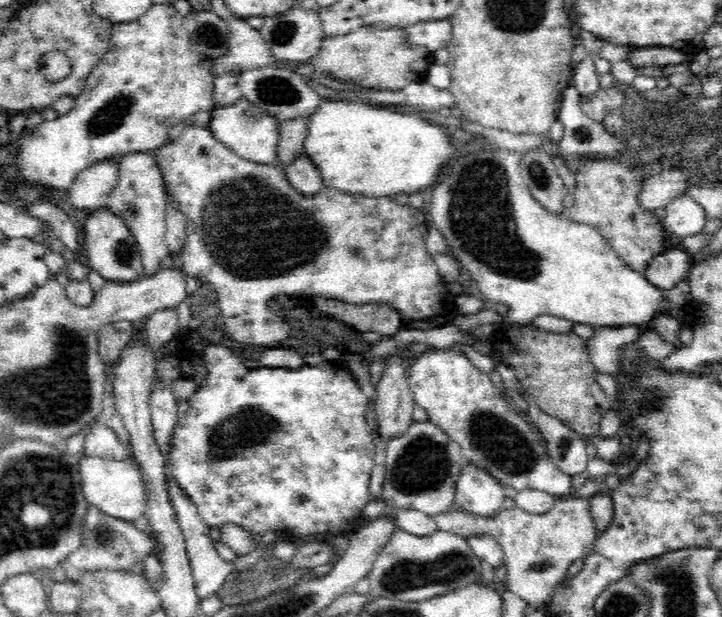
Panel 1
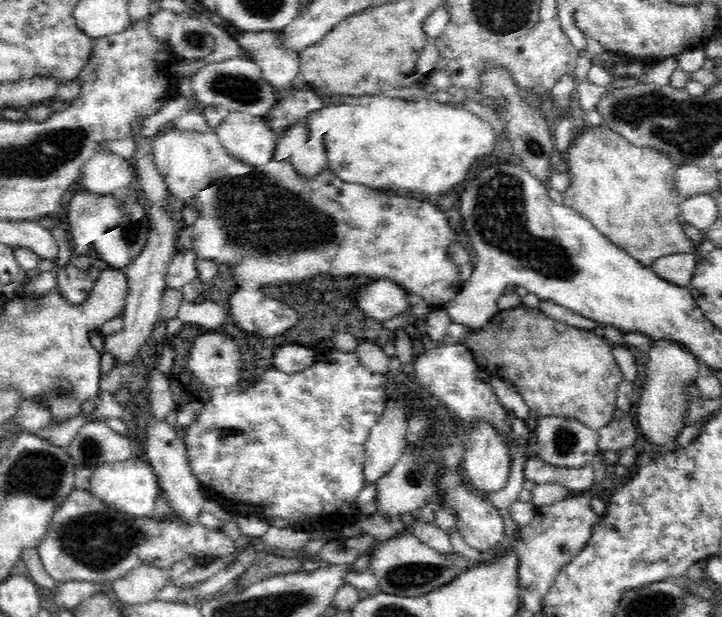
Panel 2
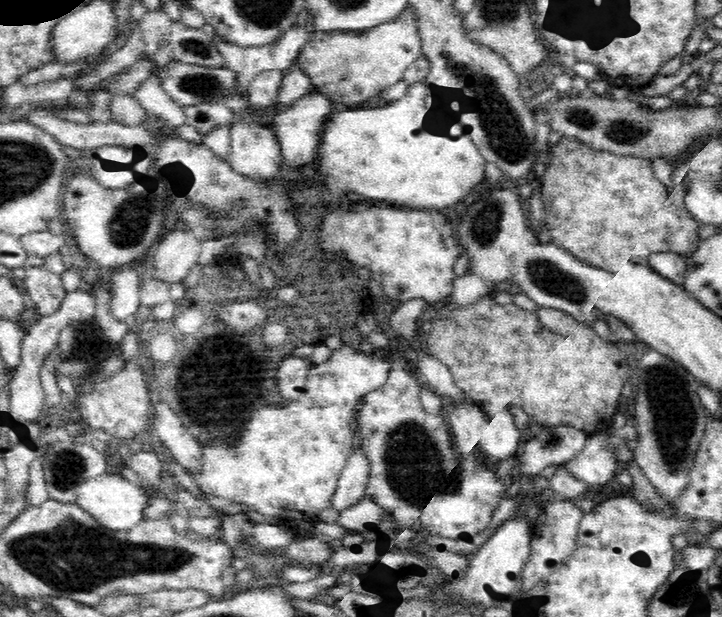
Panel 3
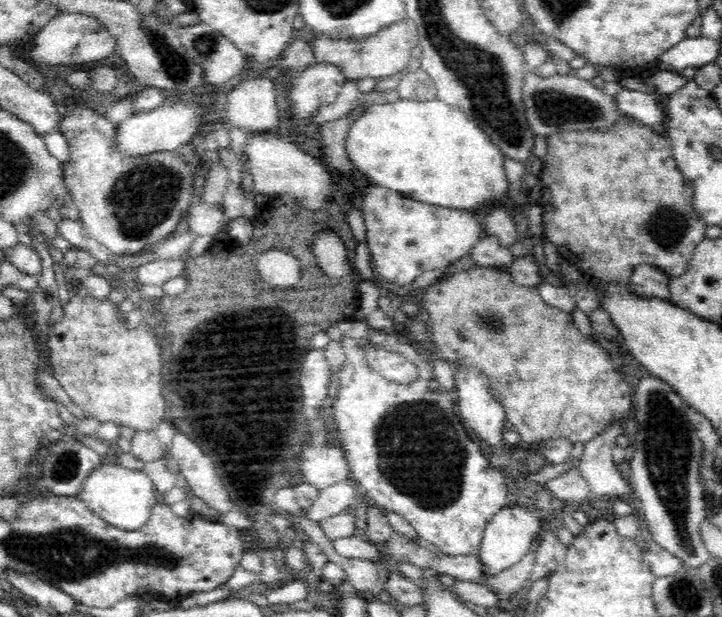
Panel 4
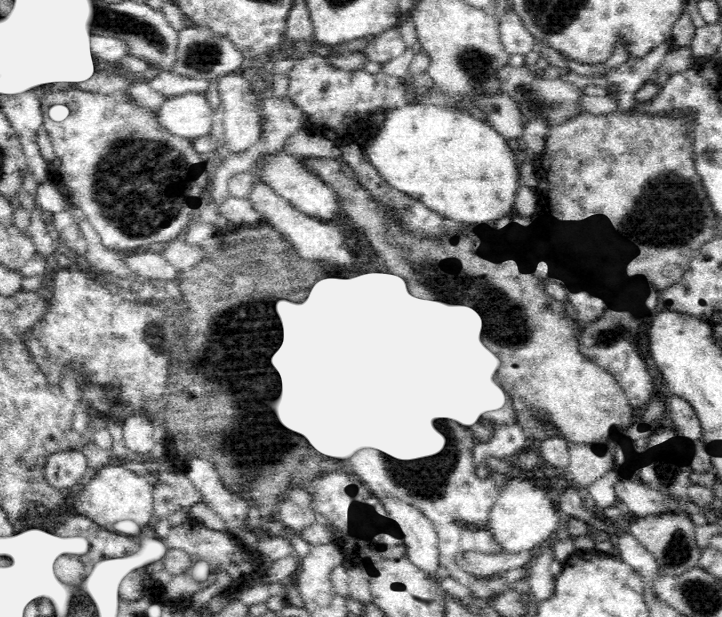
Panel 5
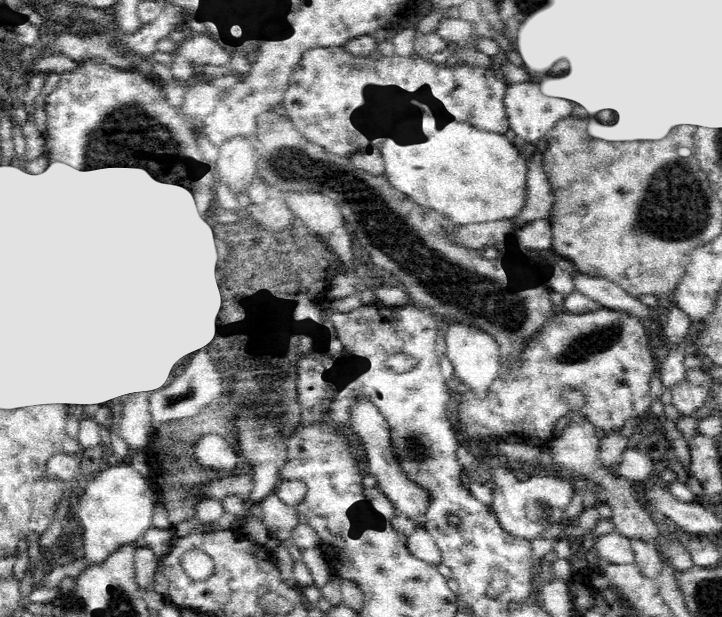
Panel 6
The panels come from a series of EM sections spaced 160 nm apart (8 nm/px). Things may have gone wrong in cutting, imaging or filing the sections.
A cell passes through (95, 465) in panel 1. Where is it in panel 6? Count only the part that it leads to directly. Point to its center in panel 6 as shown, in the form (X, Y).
(118, 505)

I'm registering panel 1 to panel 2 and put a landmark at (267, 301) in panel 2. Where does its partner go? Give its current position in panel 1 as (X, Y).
(259, 305)

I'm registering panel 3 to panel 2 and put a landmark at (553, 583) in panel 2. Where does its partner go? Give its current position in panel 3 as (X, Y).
(552, 579)

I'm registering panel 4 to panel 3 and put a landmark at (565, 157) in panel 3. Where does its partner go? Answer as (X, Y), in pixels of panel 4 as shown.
(572, 149)

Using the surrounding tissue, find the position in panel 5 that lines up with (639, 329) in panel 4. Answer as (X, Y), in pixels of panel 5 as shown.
(639, 329)

